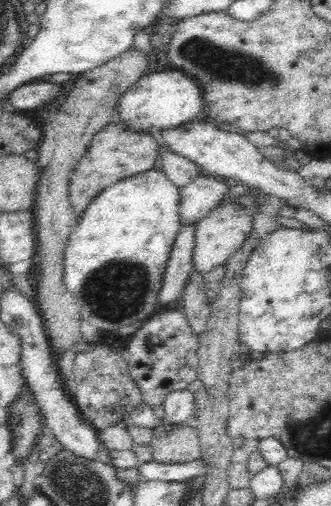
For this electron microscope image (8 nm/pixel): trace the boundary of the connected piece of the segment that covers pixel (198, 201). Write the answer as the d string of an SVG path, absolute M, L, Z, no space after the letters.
M217 175L196 176L188 185L179 189L180 224L186 226L205 219L218 207L221 199L227 199L231 180Z

